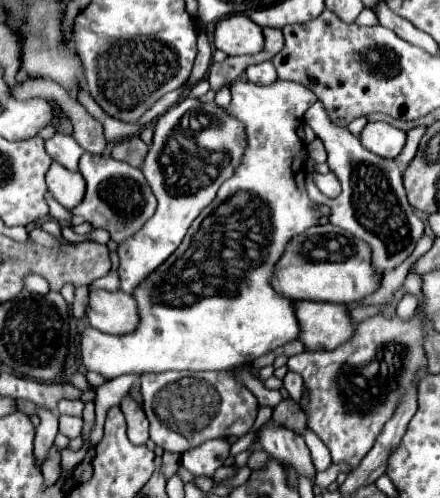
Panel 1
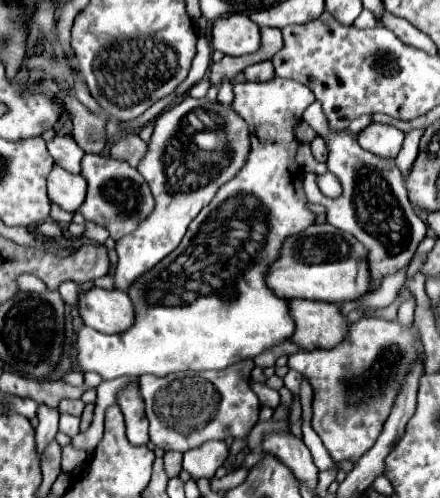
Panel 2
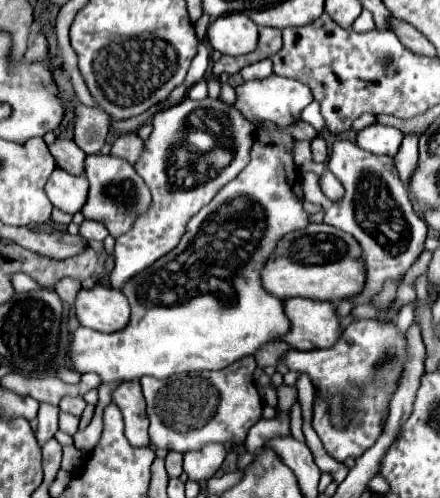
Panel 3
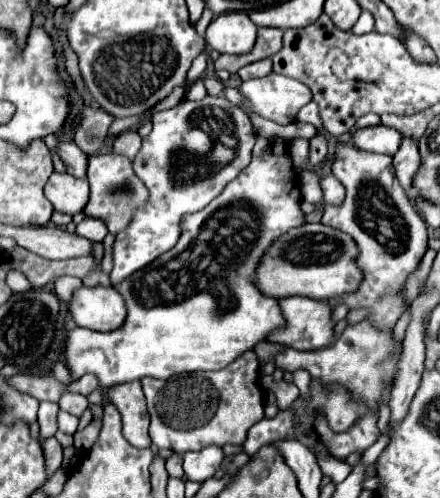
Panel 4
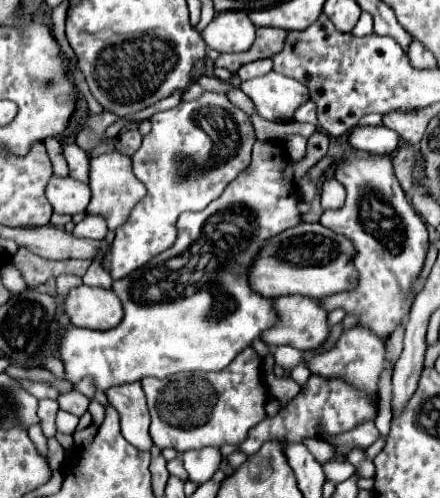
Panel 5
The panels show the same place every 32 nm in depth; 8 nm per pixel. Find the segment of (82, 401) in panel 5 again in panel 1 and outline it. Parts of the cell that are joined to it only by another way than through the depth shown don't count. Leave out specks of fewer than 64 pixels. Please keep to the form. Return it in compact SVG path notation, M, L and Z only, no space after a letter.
M60 400L58 402L58 414L68 414L68 416L82 416L84 404L80 400Z

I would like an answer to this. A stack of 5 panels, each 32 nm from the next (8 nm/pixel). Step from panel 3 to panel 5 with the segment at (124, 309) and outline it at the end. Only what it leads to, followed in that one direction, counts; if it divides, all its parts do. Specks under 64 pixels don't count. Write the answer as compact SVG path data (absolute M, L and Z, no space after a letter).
M78 286L64 300L64 310L74 326L90 330L110 330L120 324L124 308L120 298L108 288Z

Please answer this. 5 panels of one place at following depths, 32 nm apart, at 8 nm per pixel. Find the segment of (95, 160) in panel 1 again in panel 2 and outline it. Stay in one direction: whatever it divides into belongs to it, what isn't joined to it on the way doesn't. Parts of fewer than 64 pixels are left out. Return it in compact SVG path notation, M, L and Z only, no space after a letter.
M84 154L82 176L88 182L88 194L84 204L76 212L80 212L88 222L104 226L110 232L110 238L114 240L120 240L126 234L134 232L140 220L148 218L148 214L154 208L154 196L146 180L128 162L120 162L100 154Z

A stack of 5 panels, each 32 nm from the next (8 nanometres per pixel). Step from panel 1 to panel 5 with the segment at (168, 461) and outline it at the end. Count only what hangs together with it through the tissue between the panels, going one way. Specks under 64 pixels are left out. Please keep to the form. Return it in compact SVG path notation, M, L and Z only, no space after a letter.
M178 454L176 458L172 458L166 466L168 466L168 472L170 472L172 476L178 476L180 480L184 480L184 482L186 482L188 474L186 474L186 470L184 470L184 466L182 466L182 454Z

